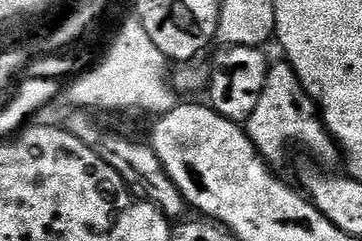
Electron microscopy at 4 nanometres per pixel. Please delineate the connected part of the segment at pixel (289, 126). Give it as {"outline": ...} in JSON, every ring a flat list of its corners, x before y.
{"outline":[[285,61,271,62,267,66,260,101,256,101,256,109,252,109,252,117,246,120,244,130,259,155,271,165,284,162,286,154,293,147,307,151,319,168,334,169,340,163,340,148,322,122,320,108,310,100,309,93,300,85,296,73]]}

